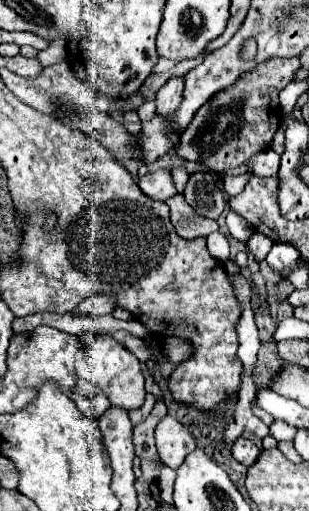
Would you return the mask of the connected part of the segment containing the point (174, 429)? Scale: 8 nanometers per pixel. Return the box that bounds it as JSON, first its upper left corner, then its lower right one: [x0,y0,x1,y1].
[155,416,197,470]

